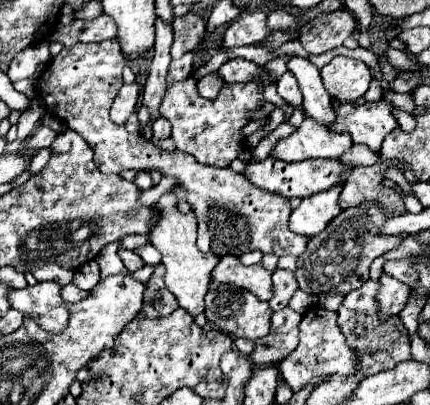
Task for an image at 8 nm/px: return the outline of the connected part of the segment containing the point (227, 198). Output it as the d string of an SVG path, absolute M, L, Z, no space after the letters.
M117 39L103 43L77 43L51 59L47 69L37 79L37 97L53 117L61 119L89 143L89 147L95 151L95 165L101 169L101 173L159 169L163 177L175 177L177 187L185 189L189 205L193 205L199 225L197 247L203 253L215 253L219 257L239 257L249 251L273 253L277 257L301 255L309 243L309 237L289 231L287 221L291 205L287 197L257 189L229 167L219 169L201 165L193 155L181 151L167 153L155 147L151 141L141 139L137 133L127 133L123 125L115 125L109 119L111 103L117 89L123 85L123 67L125 57Z

